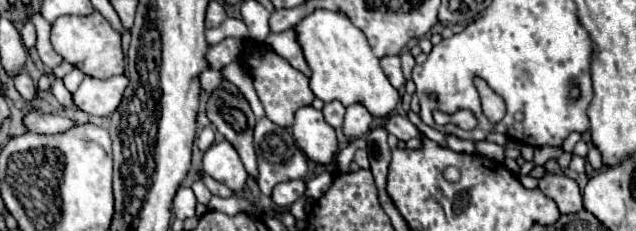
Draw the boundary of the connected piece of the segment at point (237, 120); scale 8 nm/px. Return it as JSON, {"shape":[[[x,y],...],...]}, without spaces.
{"shape":[[[215,89],[207,101],[207,117],[217,127],[217,131],[235,147],[249,175],[257,177],[257,163],[253,153],[255,115],[245,95]]]}

